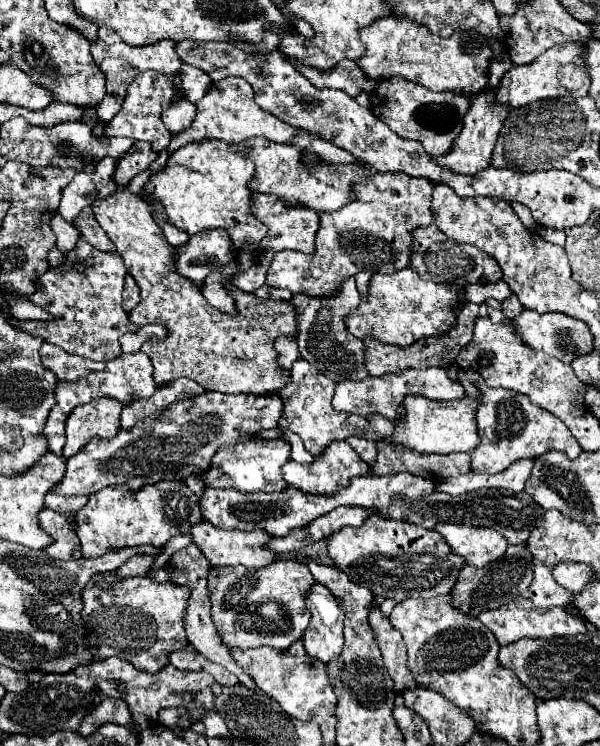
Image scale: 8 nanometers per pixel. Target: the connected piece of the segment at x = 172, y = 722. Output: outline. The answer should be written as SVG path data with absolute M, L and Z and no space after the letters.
M166 708L162 709L159 712L159 717L161 720L162 725L168 728L174 728L176 725L176 721L178 720L178 717L186 717L187 711L185 709L180 708Z

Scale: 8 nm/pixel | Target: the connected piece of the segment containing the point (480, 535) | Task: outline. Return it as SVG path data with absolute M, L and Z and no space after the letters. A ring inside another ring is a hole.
M454 523L436 525L434 529L446 539L454 553L462 555L466 563L474 567L484 567L496 561L508 547L508 541L504 541L504 537L500 537L500 533L496 533L494 529Z

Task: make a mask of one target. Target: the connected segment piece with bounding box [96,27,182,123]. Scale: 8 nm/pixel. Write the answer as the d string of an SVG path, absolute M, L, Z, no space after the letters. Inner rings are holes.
M100 27L100 41L96 43L98 47L98 57L96 57L96 65L104 71L106 75L106 87L108 87L108 95L100 101L98 105L98 117L108 123L122 107L124 95L128 85L134 81L134 77L142 71L158 71L164 75L176 75L180 71L180 57L174 51L174 43L172 41L158 41L156 45L144 45L144 47L130 47L124 45L124 41L120 41L118 33L112 33L112 29L108 27Z

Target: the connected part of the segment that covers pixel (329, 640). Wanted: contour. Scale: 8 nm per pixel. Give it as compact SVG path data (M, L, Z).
M316 583L308 591L306 605L312 613L312 619L302 637L302 643L310 657L316 657L316 659L328 663L342 653L342 645L344 645L342 605L320 583Z

